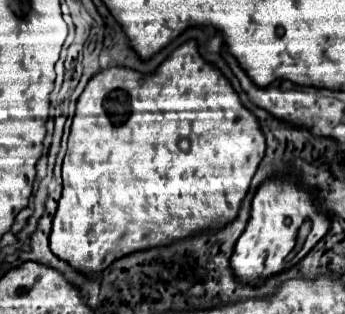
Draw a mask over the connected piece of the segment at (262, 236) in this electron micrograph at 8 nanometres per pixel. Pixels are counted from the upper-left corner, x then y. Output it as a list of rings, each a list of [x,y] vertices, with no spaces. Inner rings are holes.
[[[262,183],[260,191],[256,191],[254,201],[252,201],[252,215],[250,215],[248,227],[236,241],[236,249],[230,257],[230,269],[232,269],[234,277],[240,279],[240,283],[250,283],[250,285],[258,283],[260,285],[262,279],[270,279],[272,275],[298,265],[300,259],[304,259],[308,255],[308,251],[320,241],[320,237],[326,235],[326,231],[328,231],[328,215],[324,215],[316,207],[314,195],[308,195],[308,191],[304,191],[304,187],[296,187],[296,183]],[[304,221],[310,221],[312,229],[304,241],[298,241],[298,231]]]

